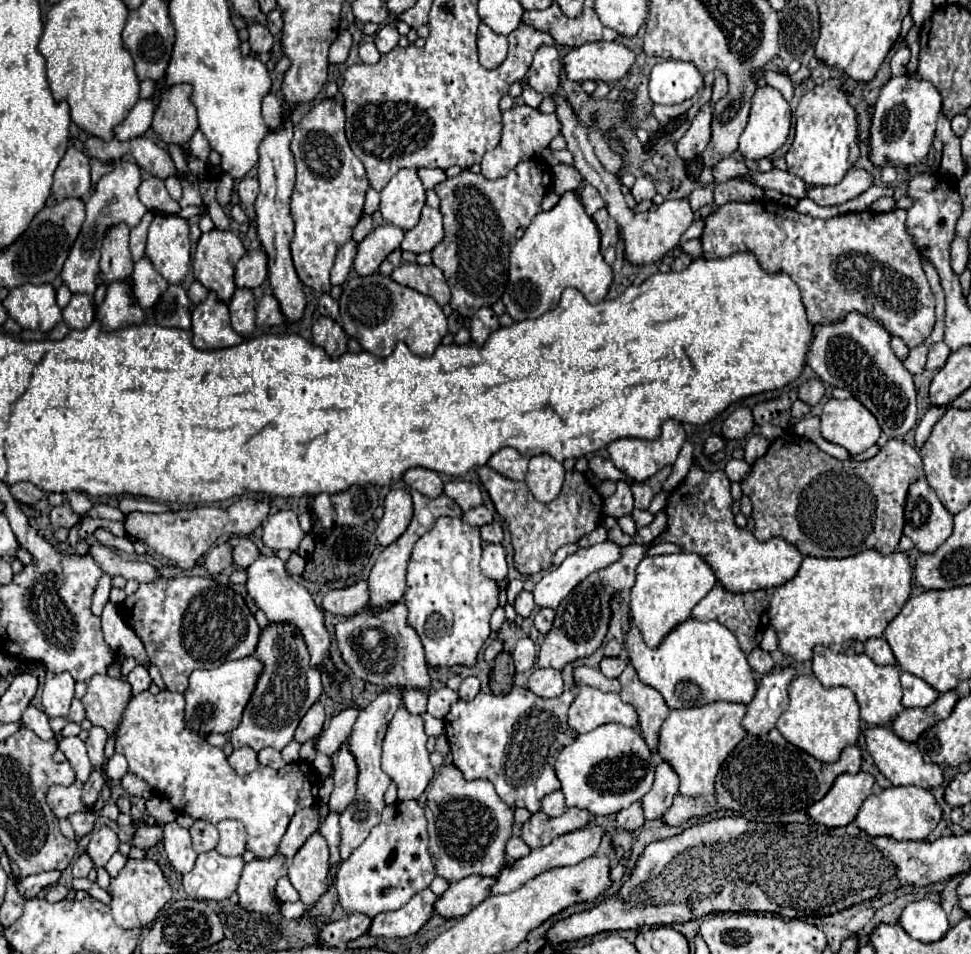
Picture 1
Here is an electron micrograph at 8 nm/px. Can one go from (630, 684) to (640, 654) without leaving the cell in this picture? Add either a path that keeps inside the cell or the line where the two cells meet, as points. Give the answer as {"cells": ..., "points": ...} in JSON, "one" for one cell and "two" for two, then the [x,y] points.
{"cells":"two","points":[[629,662],[635,667],[639,680],[659,691],[660,695],[665,699],[667,706],[671,709]]}

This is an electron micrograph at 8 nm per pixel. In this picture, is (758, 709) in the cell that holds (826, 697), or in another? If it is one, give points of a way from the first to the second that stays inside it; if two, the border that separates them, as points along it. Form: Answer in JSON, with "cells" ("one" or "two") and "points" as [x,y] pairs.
{"cells":"two","points":[[776,727],[777,720],[781,717],[781,714],[787,711],[789,705],[788,687],[796,675]]}

